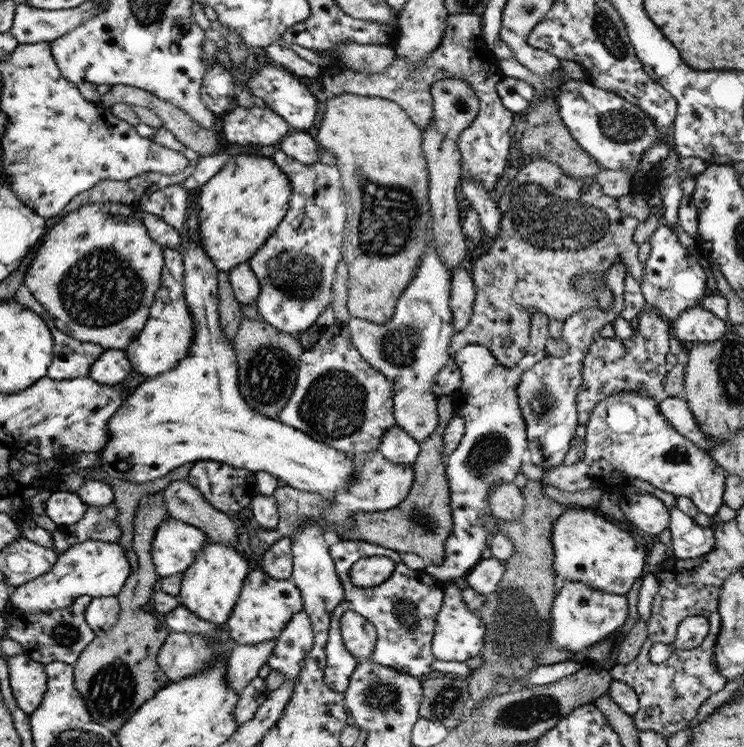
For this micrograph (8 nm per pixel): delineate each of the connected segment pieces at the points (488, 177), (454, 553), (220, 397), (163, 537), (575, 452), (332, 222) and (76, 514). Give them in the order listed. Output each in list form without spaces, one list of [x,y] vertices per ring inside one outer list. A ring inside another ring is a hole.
[[[470,13],[449,15],[439,47],[431,52],[425,64],[413,66],[403,56],[397,54],[394,54],[394,58],[389,69],[380,74],[364,74],[342,65],[328,68],[319,81],[329,96],[348,93],[394,101],[420,130],[426,130],[434,118],[431,84],[450,77],[467,80],[480,101],[480,107],[474,122],[468,129],[462,130],[456,139],[456,146],[460,150],[463,162],[460,174],[461,178],[478,180],[486,192],[490,194],[494,192],[510,154],[511,138],[508,129],[514,122],[515,114],[504,107],[497,93],[497,84],[504,78],[504,74],[499,68],[499,59],[492,54],[482,36],[481,15]]]
[[[532,310],[527,314],[531,315],[529,344],[526,346],[524,358],[514,368],[502,366],[489,349],[470,344],[456,352],[454,362],[458,365],[462,377],[461,393],[458,399],[460,404],[459,412],[456,411],[465,420],[465,433],[461,438],[460,444],[452,451],[446,460],[446,476],[449,484],[451,515],[453,518],[452,534],[445,542],[445,557],[439,563],[426,562],[424,573],[427,579],[437,579],[439,582],[451,582],[454,578],[464,576],[473,566],[478,563],[488,550],[489,532],[485,527],[485,518],[493,515],[489,508],[491,486],[497,482],[513,482],[514,478],[520,473],[522,466],[522,456],[528,450],[527,428],[518,396],[516,396],[516,387],[521,381],[521,376],[530,370],[537,362],[547,357],[546,342],[548,342],[548,321],[549,316],[542,311]]]
[[[200,188],[188,198],[188,217],[186,228],[189,238],[186,238],[186,250],[182,251],[185,260],[184,276],[186,283],[186,301],[190,306],[192,318],[195,321],[195,342],[190,353],[179,362],[178,366],[167,373],[146,379],[139,384],[130,398],[112,416],[107,424],[108,442],[99,451],[100,463],[95,470],[108,474],[110,478],[126,478],[132,482],[142,483],[147,480],[162,478],[178,466],[187,462],[214,460],[242,467],[252,472],[266,471],[273,474],[280,482],[306,492],[320,493],[330,497],[337,492],[346,492],[357,474],[357,468],[349,454],[336,447],[318,442],[304,431],[288,426],[279,419],[260,415],[250,408],[239,387],[239,366],[234,342],[227,339],[225,330],[221,327],[219,318],[219,280],[216,280],[218,269],[208,258],[202,238],[199,238],[199,199]]]
[[[172,517],[161,522],[151,542],[151,557],[157,576],[162,580],[186,572],[208,542],[207,534],[191,523]]]
[[[656,310],[650,313],[640,313],[638,316],[638,332],[630,338],[596,338],[589,346],[582,365],[582,386],[576,396],[578,428],[563,464],[570,466],[583,460],[585,455],[585,434],[587,422],[592,411],[599,402],[616,393],[638,393],[646,397],[654,397],[662,393],[662,382],[669,369],[666,354],[674,349],[671,338],[673,329],[671,323]]]
[[[282,150],[271,152],[270,158],[288,175],[292,184],[290,208],[283,221],[258,252],[249,260],[251,269],[259,278],[261,292],[255,301],[258,312],[264,322],[286,331],[296,337],[302,337],[314,323],[318,323],[320,313],[330,305],[334,288],[336,269],[342,260],[342,243],[347,228],[347,202],[342,192],[340,166],[319,162],[304,164],[286,155]]]
[[[55,489],[46,502],[45,514],[58,526],[70,526],[82,520],[88,507],[75,492]]]

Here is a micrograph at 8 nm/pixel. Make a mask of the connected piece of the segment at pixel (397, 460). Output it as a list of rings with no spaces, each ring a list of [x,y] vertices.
[[[393,426],[384,433],[378,450],[392,464],[412,465],[419,457],[421,443],[417,443],[403,428]]]

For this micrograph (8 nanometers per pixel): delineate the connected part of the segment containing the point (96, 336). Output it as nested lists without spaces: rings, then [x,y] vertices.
[[[137,204],[82,205],[62,215],[42,237],[44,242],[34,254],[23,285],[43,303],[54,325],[66,335],[105,349],[125,350],[149,320],[166,265],[163,248],[151,238]]]

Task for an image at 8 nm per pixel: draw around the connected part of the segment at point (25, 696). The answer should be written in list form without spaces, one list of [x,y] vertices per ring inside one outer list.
[[[18,654],[7,657],[10,686],[16,704],[22,712],[30,715],[43,702],[47,692],[46,666],[30,659],[28,655]]]

